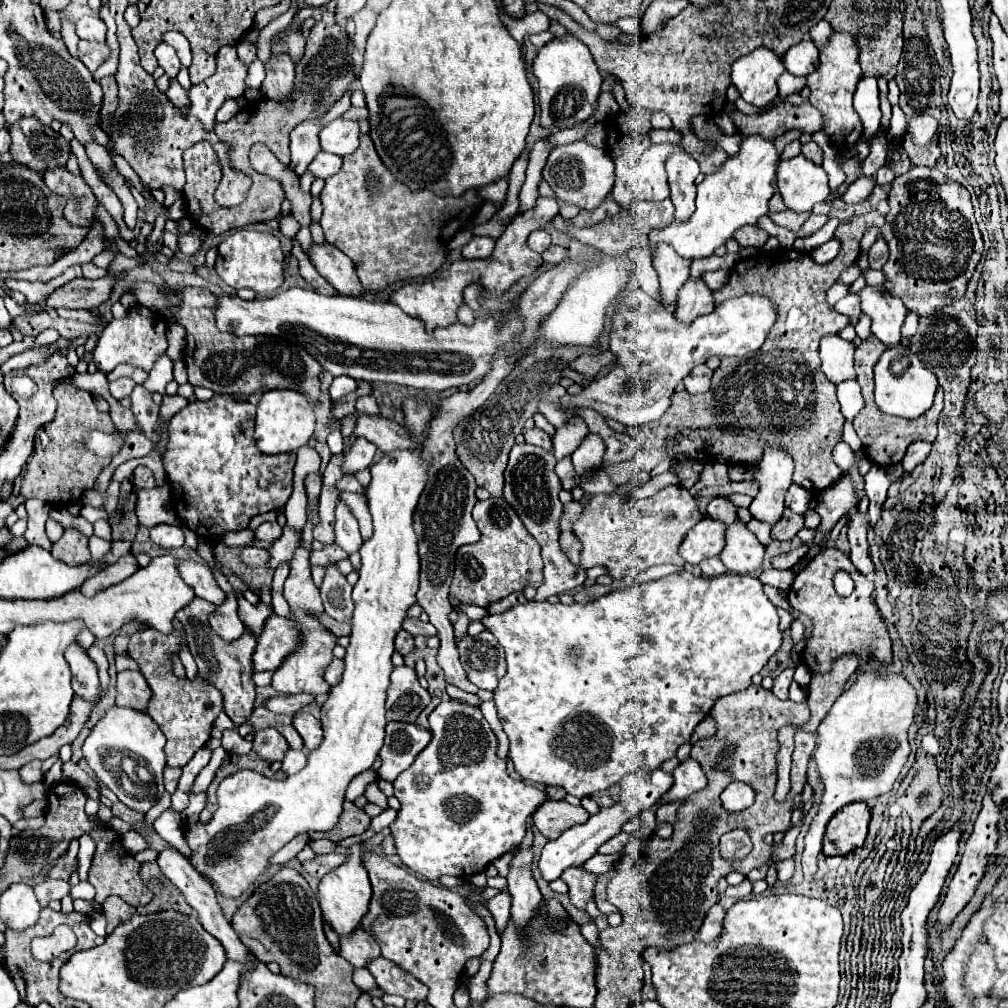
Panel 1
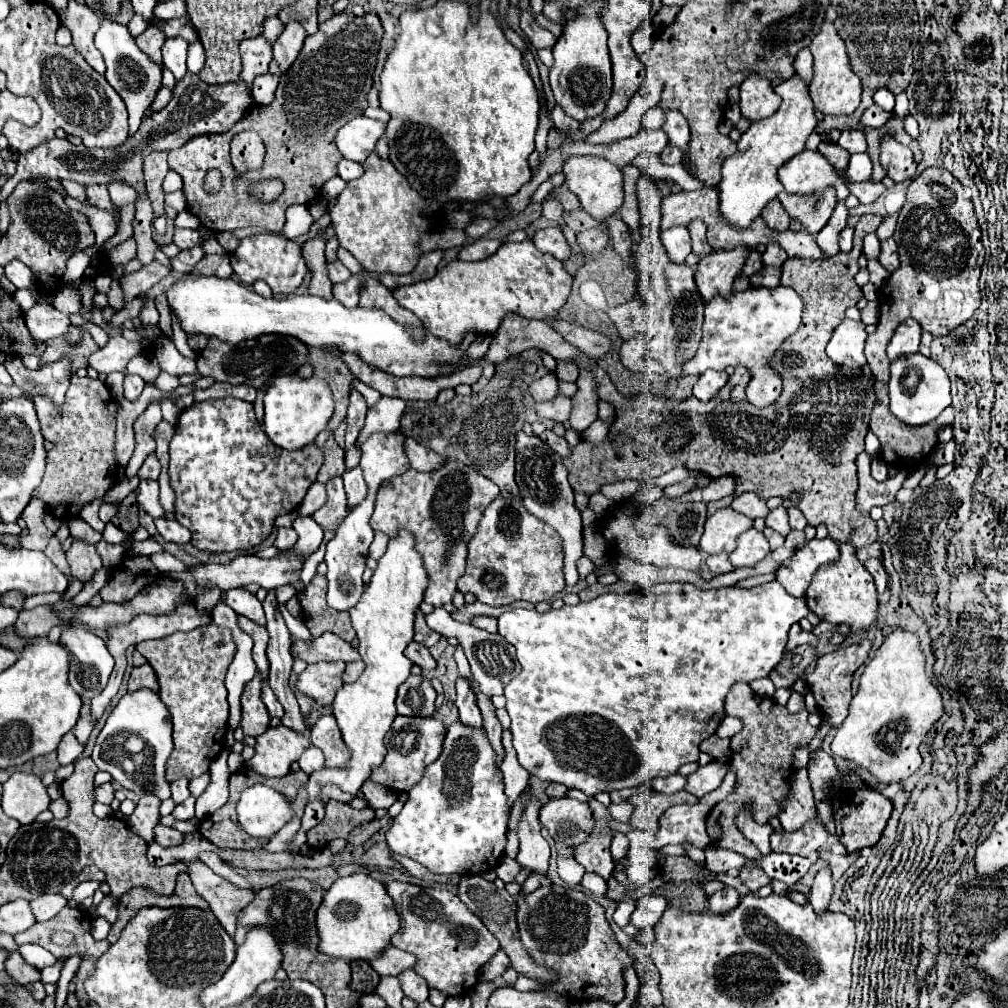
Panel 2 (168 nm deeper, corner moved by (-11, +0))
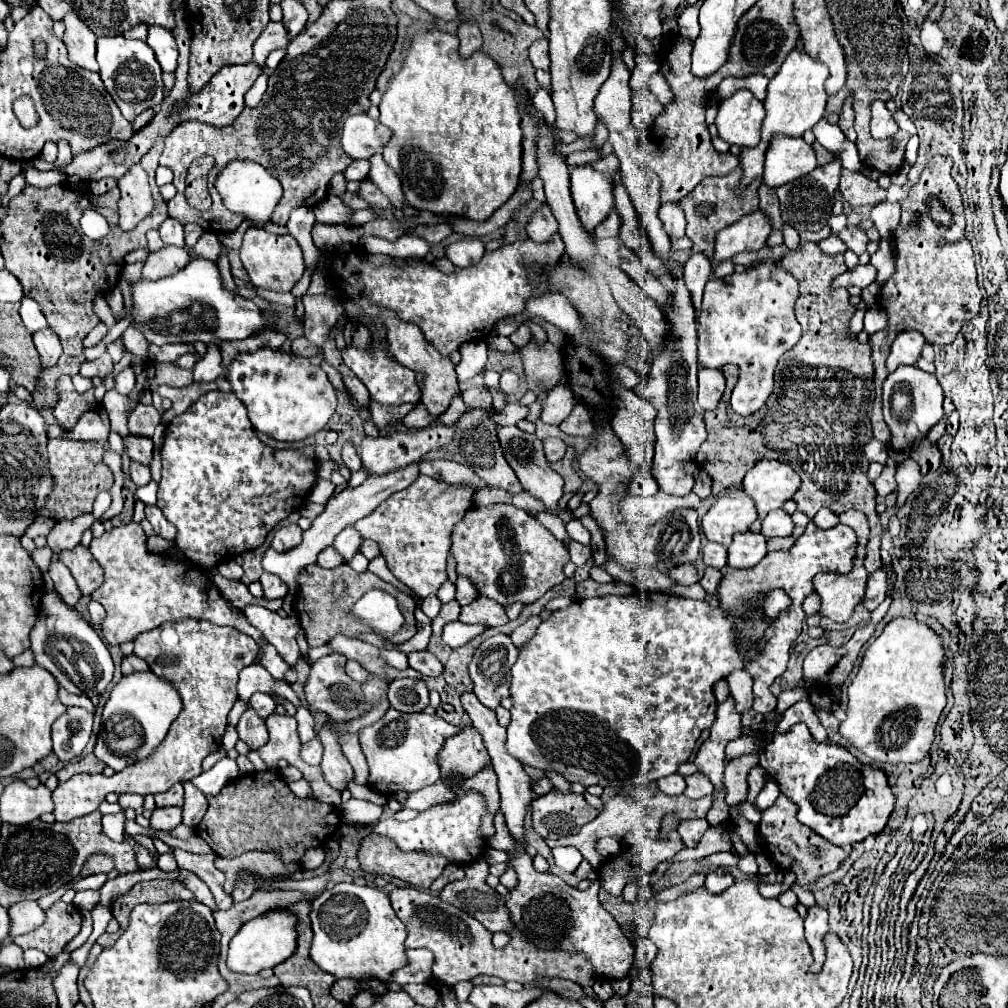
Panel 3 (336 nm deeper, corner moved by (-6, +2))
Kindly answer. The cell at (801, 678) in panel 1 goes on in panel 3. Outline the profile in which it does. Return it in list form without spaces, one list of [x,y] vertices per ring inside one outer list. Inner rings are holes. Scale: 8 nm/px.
[[[796,723],[784,735],[776,733],[768,737],[760,749],[760,765],[766,769],[766,775],[774,775],[778,779],[780,791],[788,795],[794,803],[798,803],[798,821],[812,827],[824,839],[840,847],[860,843],[866,837],[880,833],[894,809],[894,795],[882,769],[872,769],[870,765],[858,763],[852,753],[848,753],[844,747],[832,745],[830,741],[816,743],[804,723]]]

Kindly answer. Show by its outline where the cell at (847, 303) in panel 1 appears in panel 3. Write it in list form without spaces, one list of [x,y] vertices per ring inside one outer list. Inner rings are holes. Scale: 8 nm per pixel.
[[[868,263],[868,265],[856,265],[856,269],[850,269],[846,273],[842,273],[840,277],[834,279],[832,285],[836,287],[850,287],[856,285],[860,289],[866,289],[868,285],[872,285],[876,281],[876,269]]]

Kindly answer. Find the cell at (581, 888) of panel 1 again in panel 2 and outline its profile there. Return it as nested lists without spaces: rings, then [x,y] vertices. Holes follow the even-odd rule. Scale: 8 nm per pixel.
[[[607,831],[605,835],[589,835],[585,843],[575,847],[575,853],[573,853],[575,861],[581,863],[585,871],[591,871],[601,875],[603,879],[609,879],[615,867],[609,853],[609,843],[613,835],[615,835],[613,831]]]

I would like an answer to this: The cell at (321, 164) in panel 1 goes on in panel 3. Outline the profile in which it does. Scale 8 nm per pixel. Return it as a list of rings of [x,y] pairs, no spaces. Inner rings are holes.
[[[352,161],[344,169],[344,177],[346,177],[346,181],[362,181],[368,175],[368,169],[370,169],[368,161]]]

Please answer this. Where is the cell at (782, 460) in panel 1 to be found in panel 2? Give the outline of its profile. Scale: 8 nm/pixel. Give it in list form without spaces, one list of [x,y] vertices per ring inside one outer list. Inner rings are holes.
[[[777,507],[777,509],[773,509],[773,511],[767,515],[765,523],[767,523],[767,527],[775,529],[775,531],[781,533],[781,535],[787,535],[787,533],[791,531],[789,521],[787,521],[787,509],[785,509],[785,507]]]

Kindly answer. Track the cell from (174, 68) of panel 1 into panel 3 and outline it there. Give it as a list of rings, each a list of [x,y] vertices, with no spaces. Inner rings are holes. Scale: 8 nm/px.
[[[147,25],[148,34],[146,43],[154,49],[156,59],[162,67],[162,71],[174,73],[176,71],[176,59],[178,59],[178,47],[172,31],[156,25]]]

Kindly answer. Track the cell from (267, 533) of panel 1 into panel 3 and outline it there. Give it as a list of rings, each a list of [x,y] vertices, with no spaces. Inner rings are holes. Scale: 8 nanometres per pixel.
[[[286,525],[276,531],[276,535],[272,539],[272,549],[276,549],[276,551],[290,549],[292,545],[300,543],[300,537],[302,537],[302,529],[298,525]]]

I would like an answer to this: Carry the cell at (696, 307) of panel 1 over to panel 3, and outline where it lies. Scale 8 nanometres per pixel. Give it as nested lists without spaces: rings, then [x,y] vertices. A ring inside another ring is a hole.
[[[758,211],[752,217],[742,217],[740,221],[736,221],[736,225],[730,225],[728,229],[722,229],[716,235],[712,265],[716,267],[742,251],[762,249],[768,235],[770,235],[770,221],[762,211]]]

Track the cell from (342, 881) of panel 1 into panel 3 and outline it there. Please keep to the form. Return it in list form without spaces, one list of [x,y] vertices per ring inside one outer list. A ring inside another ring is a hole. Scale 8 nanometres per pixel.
[[[336,883],[312,901],[310,919],[314,931],[310,957],[320,969],[332,973],[336,979],[376,977],[388,983],[394,969],[406,965],[404,923],[390,907],[388,895],[376,887]]]

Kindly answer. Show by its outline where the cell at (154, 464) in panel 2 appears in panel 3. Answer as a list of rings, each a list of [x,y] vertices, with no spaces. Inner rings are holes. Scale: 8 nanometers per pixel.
[[[128,435],[124,443],[128,447],[128,455],[130,455],[132,461],[142,463],[142,465],[150,465],[152,463],[152,439]]]

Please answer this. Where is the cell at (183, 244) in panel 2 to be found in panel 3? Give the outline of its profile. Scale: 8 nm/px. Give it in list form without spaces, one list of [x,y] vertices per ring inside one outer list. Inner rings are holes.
[[[168,217],[162,225],[160,225],[160,237],[166,245],[176,245],[176,247],[184,247],[184,225],[172,217]]]

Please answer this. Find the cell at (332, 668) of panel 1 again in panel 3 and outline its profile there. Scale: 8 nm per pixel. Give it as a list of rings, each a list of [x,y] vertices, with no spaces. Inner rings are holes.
[[[346,661],[346,673],[348,673],[348,677],[352,677],[354,681],[366,681],[366,677],[368,677],[368,671],[362,667],[362,665],[358,665],[356,661]]]

